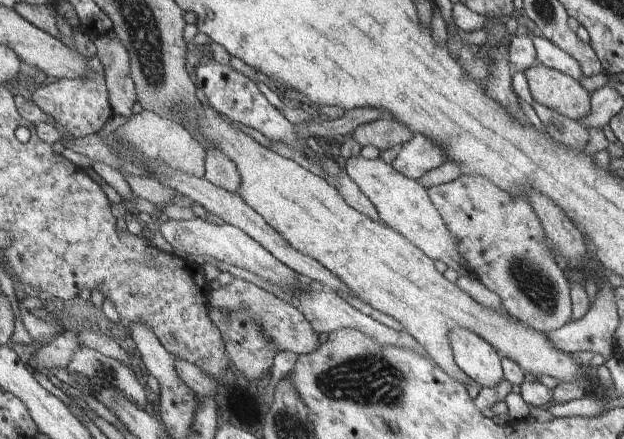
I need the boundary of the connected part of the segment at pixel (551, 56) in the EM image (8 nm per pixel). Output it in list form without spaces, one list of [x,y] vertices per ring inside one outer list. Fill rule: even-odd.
[[[538,32],[527,35],[530,35],[533,42],[537,64],[562,71],[579,81],[584,76],[579,63],[545,36],[539,35]]]

